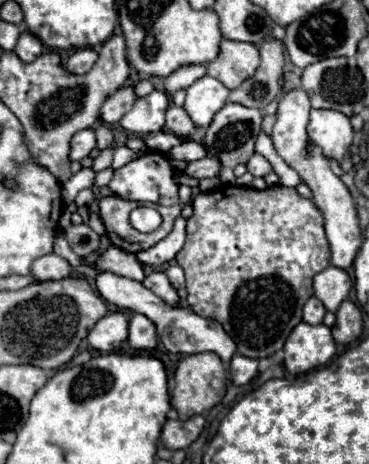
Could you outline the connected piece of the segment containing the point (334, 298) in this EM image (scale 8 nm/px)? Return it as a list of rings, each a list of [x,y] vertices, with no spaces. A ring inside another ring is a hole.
[[[328,266],[326,270],[314,276],[314,294],[328,312],[338,310],[340,302],[348,296],[350,288],[352,288],[350,276],[346,274],[346,270],[340,270],[336,266]]]

